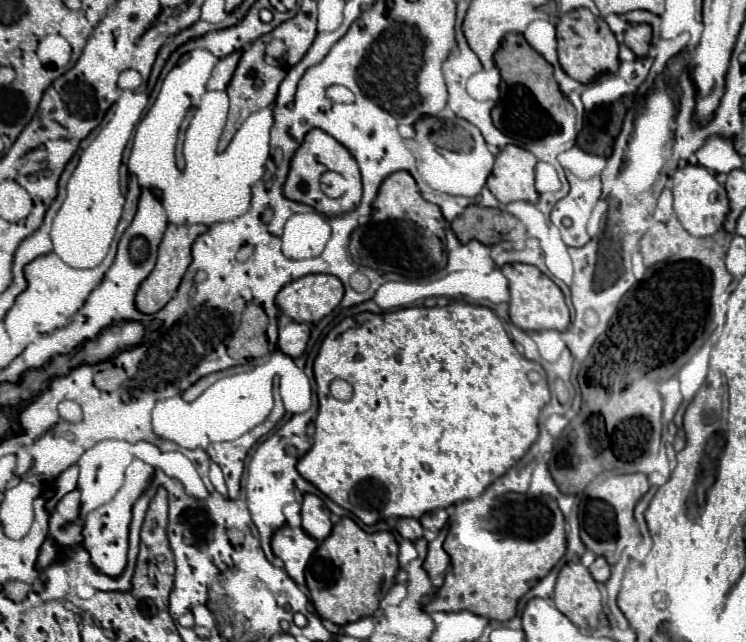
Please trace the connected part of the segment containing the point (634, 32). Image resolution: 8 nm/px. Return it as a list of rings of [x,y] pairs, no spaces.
[[[633,24],[625,30],[623,40],[635,56],[647,56],[649,44],[651,44],[651,26],[649,24]]]

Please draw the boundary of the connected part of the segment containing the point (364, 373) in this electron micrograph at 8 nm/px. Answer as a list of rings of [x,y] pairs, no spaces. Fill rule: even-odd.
[[[453,301],[447,306],[409,306],[399,308],[391,312],[361,312],[357,316],[349,316],[341,320],[323,340],[319,354],[313,364],[315,382],[317,382],[317,396],[319,396],[319,416],[315,420],[315,436],[313,446],[305,458],[297,464],[299,474],[309,480],[313,486],[317,486],[327,498],[331,498],[335,504],[347,508],[353,512],[359,520],[365,524],[375,524],[387,516],[393,518],[421,518],[429,510],[447,508],[461,500],[471,500],[481,496],[481,492],[499,476],[503,476],[513,464],[517,464],[525,452],[531,448],[531,444],[539,436],[539,412],[549,402],[549,388],[547,388],[547,376],[541,364],[531,362],[523,358],[517,348],[513,346],[511,338],[507,336],[503,322],[499,316],[487,308],[487,306],[475,306],[467,302]],[[335,380],[347,380],[353,386],[353,396],[349,400],[335,400],[329,394],[329,384]]]

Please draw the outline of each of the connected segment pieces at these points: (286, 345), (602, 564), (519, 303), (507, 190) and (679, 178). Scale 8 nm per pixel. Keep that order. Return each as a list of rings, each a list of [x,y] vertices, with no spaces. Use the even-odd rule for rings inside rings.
[[[289,322],[285,328],[279,330],[277,348],[283,354],[289,354],[291,358],[299,358],[307,346],[307,340],[309,340],[309,328],[305,324]]]
[[[597,556],[595,562],[589,566],[589,572],[591,572],[591,576],[593,576],[597,582],[607,582],[611,568],[609,568],[609,564],[607,564],[605,558]]]
[[[507,264],[501,268],[501,272],[509,280],[511,300],[509,300],[509,316],[517,328],[523,332],[537,332],[537,330],[557,330],[563,332],[569,328],[569,308],[565,304],[565,296],[559,290],[559,286],[545,276],[539,268],[529,264]]]
[[[509,144],[495,156],[495,168],[487,178],[487,188],[501,204],[517,200],[537,202],[535,164],[537,158],[529,150]]]
[[[687,164],[685,168],[677,168],[673,174],[673,208],[681,226],[691,236],[711,236],[723,226],[725,216],[729,214],[729,198],[725,188],[709,170]]]

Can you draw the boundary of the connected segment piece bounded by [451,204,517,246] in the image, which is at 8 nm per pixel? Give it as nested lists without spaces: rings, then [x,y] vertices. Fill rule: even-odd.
[[[469,206],[463,212],[463,226],[461,226],[461,216],[451,222],[451,228],[455,236],[465,244],[469,240],[479,240],[481,244],[489,246],[491,236],[495,234],[505,234],[509,232],[517,220],[501,210],[491,210],[491,208],[481,208],[481,206]],[[493,212],[493,216],[491,216]]]

